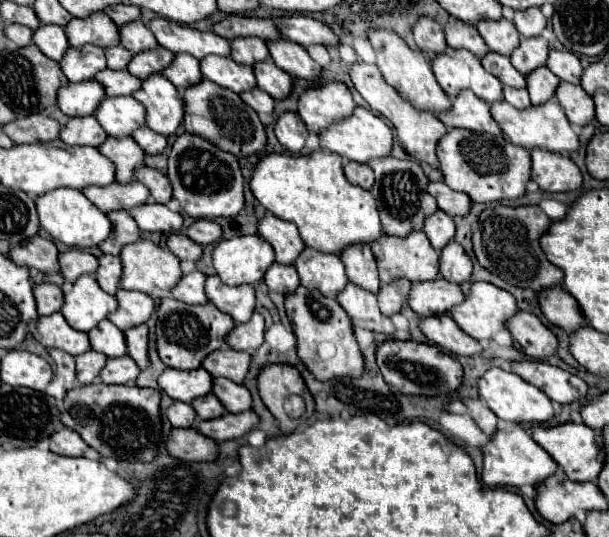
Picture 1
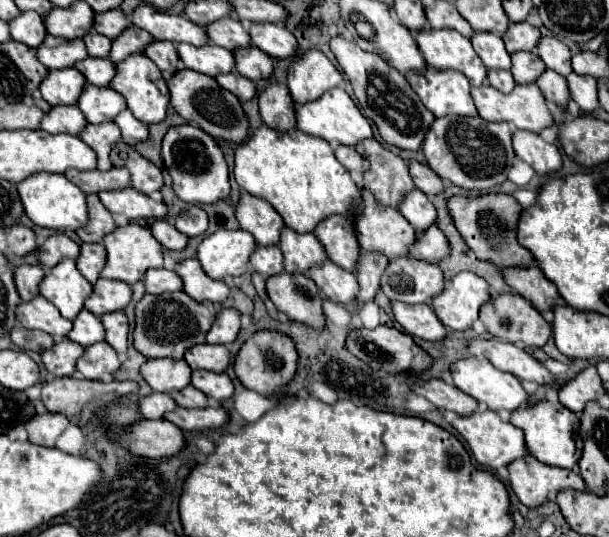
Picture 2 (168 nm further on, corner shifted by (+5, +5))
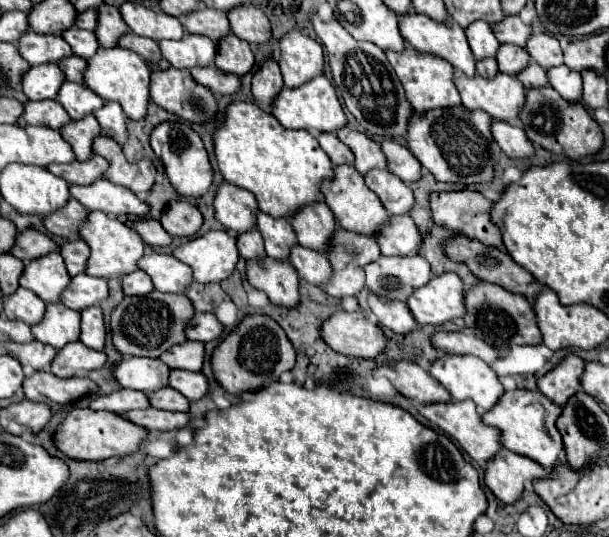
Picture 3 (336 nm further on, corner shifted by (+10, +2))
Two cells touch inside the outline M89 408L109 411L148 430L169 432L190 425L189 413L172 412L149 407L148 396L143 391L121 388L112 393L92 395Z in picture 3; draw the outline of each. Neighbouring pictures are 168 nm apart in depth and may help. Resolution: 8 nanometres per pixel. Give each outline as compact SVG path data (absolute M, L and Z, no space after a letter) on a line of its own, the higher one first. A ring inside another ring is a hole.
M121 388L112 393L92 395L89 408L93 411L109 411L123 414L130 410L147 409L148 396L143 391Z
M149 407L147 409L130 410L120 414L120 417L128 420L129 423L134 423L148 430L158 430L169 432L185 428L190 425L189 413L187 412L172 412L163 409L155 409Z

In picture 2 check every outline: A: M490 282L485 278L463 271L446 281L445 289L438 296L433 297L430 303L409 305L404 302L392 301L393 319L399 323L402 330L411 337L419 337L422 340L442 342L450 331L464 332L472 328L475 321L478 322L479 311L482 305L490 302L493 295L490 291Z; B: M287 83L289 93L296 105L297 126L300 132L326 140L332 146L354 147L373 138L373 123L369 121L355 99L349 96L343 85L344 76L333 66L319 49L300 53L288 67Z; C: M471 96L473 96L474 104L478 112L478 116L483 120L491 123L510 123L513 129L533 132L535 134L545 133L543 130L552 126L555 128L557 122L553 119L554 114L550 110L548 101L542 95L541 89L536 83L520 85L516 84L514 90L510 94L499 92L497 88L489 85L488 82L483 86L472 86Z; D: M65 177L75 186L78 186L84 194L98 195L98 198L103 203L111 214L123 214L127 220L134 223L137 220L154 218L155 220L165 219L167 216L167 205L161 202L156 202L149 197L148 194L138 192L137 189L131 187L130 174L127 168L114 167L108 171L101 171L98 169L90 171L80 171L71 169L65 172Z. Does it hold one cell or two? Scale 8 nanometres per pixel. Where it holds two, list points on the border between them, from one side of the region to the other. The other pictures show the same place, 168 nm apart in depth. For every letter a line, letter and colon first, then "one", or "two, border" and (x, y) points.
A: two, border (430, 303), (436, 317), (449, 331)
B: two, border (342, 86), (334, 86), (318, 98), (296, 105)
C: one
D: two, border (130, 187), (102, 191), (98, 195)

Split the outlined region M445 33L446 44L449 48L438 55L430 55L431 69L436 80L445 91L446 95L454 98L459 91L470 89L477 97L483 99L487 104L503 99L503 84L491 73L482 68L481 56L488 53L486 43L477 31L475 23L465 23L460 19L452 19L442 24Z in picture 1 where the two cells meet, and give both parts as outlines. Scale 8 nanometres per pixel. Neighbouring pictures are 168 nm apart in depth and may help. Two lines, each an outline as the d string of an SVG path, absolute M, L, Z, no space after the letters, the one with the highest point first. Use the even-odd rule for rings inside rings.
M452 19L443 23L442 26L449 48L469 49L479 58L482 54L488 53L489 49L478 33L475 23L465 23L460 19Z
M447 48L429 58L440 88L449 97L454 98L459 91L470 89L487 104L503 99L503 84L482 68L481 58L471 50Z

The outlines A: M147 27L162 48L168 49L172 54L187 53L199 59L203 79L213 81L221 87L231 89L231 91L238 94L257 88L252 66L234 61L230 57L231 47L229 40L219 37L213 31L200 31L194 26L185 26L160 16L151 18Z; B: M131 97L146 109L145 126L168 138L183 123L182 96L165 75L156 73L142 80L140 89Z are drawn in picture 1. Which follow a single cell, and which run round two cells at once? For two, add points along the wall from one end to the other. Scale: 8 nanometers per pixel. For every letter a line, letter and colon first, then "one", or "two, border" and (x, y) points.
A: two, border (229, 56), (212, 53), (203, 56), (199, 60)
B: one

